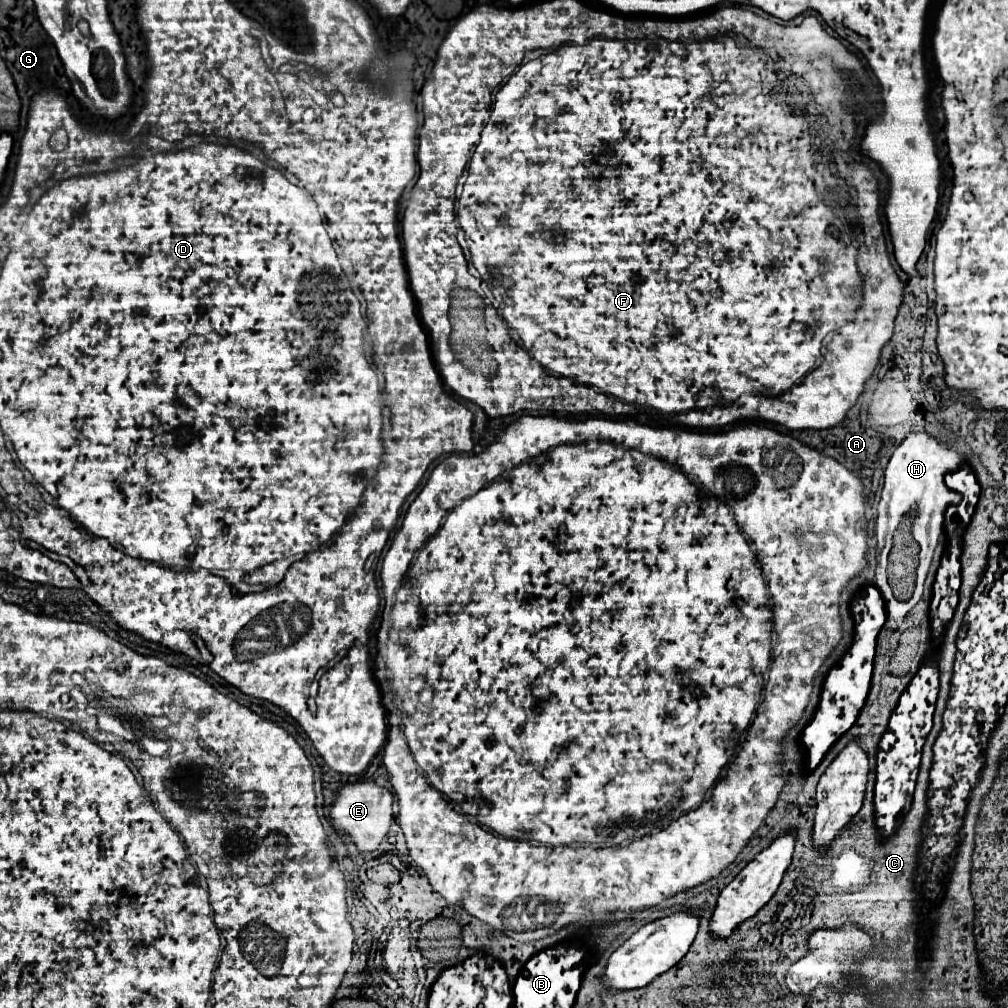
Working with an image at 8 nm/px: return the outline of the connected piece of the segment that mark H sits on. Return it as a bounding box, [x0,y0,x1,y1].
[876,431,962,629]

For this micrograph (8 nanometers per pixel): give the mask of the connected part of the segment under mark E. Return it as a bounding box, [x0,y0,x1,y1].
[330,781,394,851]

